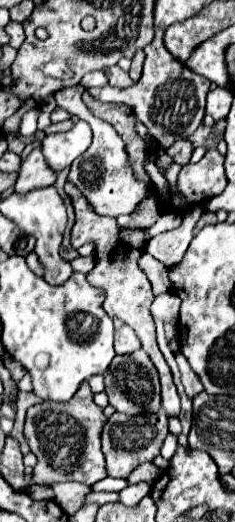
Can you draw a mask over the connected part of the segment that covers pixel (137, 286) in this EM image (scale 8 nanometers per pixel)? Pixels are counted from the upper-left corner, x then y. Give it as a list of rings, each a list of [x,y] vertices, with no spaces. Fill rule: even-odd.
[[[66,182],[66,194],[72,198],[72,204],[76,210],[76,224],[72,228],[72,246],[78,248],[86,242],[92,242],[96,246],[96,266],[88,272],[88,282],[94,288],[100,288],[104,292],[104,296],[106,296],[104,310],[112,318],[118,318],[124,324],[128,324],[130,328],[134,328],[136,336],[142,342],[142,348],[146,350],[146,354],[150,356],[150,360],[154,362],[154,366],[160,374],[162,408],[166,410],[168,416],[176,416],[180,412],[180,396],[178,396],[176,386],[172,382],[172,372],[170,372],[162,352],[158,350],[154,320],[150,316],[150,304],[154,300],[154,294],[150,288],[150,280],[146,278],[142,268],[138,268],[138,260],[140,260],[144,246],[146,246],[146,232],[148,230],[146,228],[120,228],[114,218],[98,216],[98,212],[90,204],[86,204],[86,198],[82,196],[82,192],[78,192],[78,188],[74,188],[74,184],[70,184],[70,182]]]

